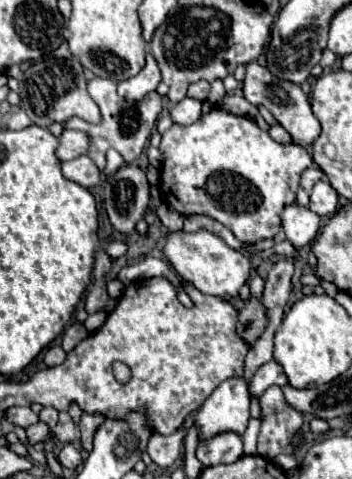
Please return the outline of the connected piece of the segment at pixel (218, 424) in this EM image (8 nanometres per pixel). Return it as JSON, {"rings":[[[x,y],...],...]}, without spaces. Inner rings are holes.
{"rings":[[[243,377],[223,381],[199,407],[195,415],[195,427],[199,441],[213,439],[223,431],[235,431],[243,435],[249,423],[249,391]]]}

